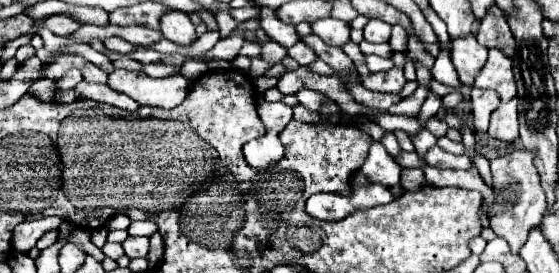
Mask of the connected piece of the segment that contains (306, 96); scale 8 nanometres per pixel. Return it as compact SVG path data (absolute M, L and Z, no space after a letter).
M308 89L298 91L296 97L298 97L298 101L300 101L306 109L310 109L310 111L314 111L314 113L320 113L320 111L322 111L322 103L326 101L326 99L322 99L322 93L318 93L318 91L308 91Z

